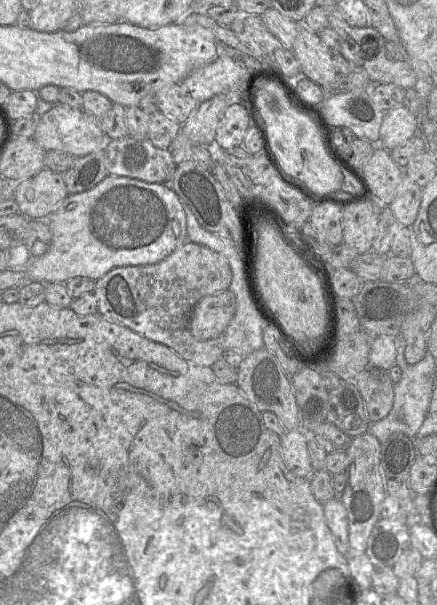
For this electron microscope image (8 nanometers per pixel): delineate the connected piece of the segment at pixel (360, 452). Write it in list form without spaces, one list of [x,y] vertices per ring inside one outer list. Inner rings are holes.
[[[369,432],[352,438],[345,449],[349,466],[347,468],[348,484],[343,491],[340,500],[342,501],[349,525],[349,556],[348,566],[350,572],[360,588],[372,588],[372,576],[376,570],[375,566],[365,554],[369,536],[379,521],[381,504],[388,495],[382,468],[380,465],[380,441]]]

